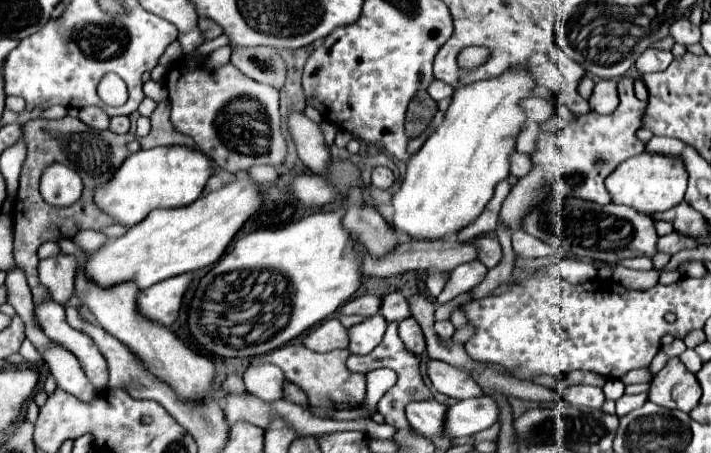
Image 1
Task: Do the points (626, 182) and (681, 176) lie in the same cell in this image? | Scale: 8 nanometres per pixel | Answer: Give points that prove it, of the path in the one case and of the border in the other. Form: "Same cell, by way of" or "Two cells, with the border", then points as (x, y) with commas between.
Same cell, by way of (675, 183)

